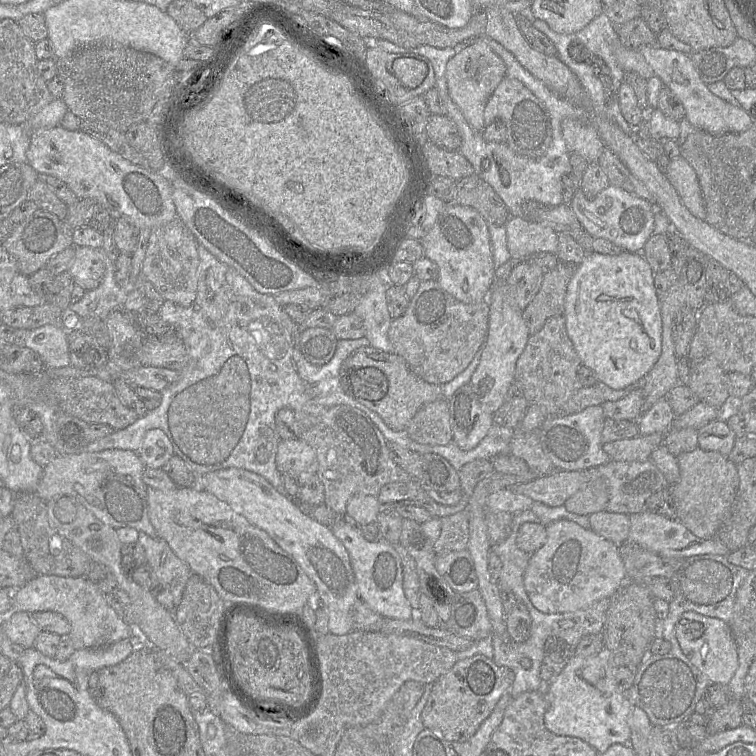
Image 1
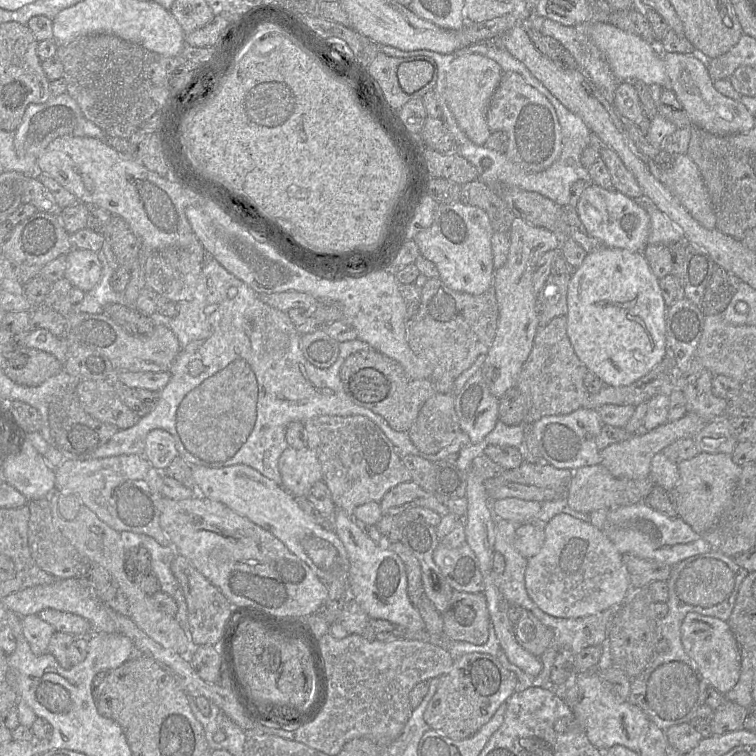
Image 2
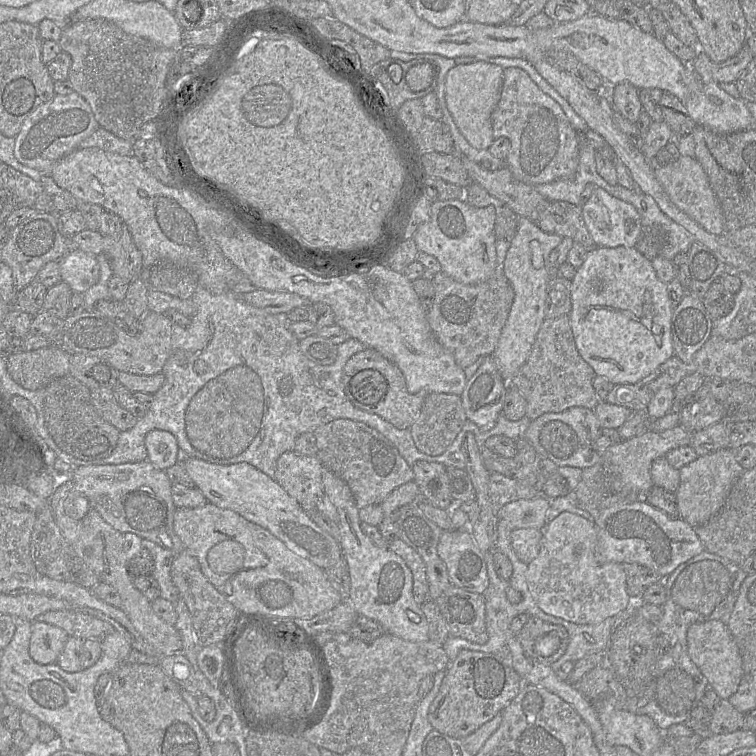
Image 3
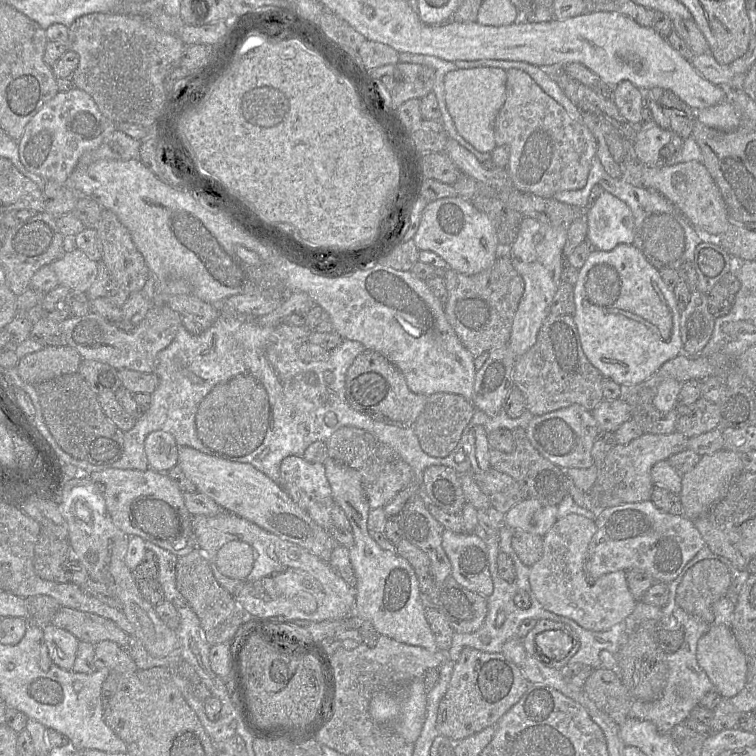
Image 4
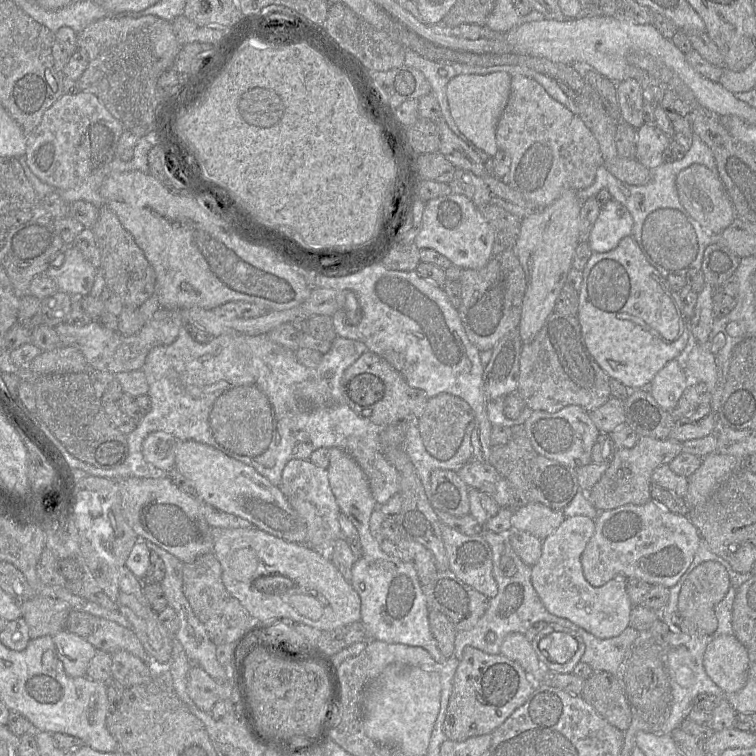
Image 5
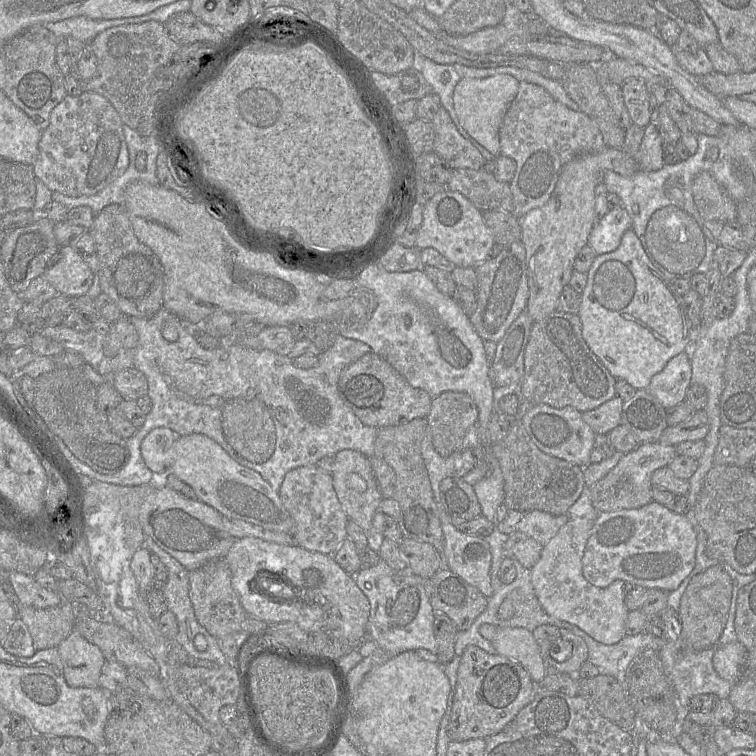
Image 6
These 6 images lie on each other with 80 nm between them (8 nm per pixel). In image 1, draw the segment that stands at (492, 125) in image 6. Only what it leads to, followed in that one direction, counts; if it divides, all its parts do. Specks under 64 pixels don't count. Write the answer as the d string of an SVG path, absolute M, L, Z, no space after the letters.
M487 37L474 39L469 45L448 60L446 81L453 102L459 107L469 125L477 131L484 130L484 109L488 99L506 75L503 60L486 43Z

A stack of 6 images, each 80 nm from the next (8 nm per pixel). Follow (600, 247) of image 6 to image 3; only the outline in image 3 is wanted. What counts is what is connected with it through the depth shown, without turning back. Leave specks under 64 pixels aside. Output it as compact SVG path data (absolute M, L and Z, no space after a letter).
M596 187L581 206L581 211L588 232L598 247L635 247L641 234L641 218L632 204L610 195L601 187Z

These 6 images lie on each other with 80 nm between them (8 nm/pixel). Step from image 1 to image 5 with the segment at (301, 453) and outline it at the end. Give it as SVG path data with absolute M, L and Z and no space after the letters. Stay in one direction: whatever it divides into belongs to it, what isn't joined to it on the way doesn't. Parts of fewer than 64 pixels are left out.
M291 459L283 469L279 488L306 524L306 545L316 551L327 551L328 556L328 550L341 538L342 531L338 520L341 511L331 490L327 470L309 460Z

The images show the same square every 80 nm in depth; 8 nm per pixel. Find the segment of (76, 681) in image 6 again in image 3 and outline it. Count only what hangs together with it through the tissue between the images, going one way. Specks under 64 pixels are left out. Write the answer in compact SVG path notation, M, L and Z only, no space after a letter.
M35 620L31 623L30 656L43 665L57 663L67 638L59 627Z

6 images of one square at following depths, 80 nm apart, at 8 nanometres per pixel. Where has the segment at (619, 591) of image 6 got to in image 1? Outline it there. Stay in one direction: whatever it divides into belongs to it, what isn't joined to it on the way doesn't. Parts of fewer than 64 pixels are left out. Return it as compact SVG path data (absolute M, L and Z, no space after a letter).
M565 519L546 525L546 543L532 554L524 573L524 587L531 603L545 614L574 612L601 599L613 598L627 580L618 545Z

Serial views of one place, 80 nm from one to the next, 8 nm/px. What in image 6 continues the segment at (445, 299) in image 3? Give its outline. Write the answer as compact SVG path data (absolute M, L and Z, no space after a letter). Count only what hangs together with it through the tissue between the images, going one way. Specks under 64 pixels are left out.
M521 240L505 246L496 257L489 257L475 266L477 275L477 307L469 315L477 334L484 341L498 343L511 324L526 309L529 297L529 286L526 265L526 250Z

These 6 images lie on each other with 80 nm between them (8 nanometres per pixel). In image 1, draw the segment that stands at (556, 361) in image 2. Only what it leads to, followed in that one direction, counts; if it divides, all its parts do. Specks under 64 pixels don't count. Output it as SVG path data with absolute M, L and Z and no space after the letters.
M556 315L547 319L542 329L529 337L525 349L516 362L515 382L522 390L528 404L539 406L546 418L567 416L561 415L562 407L578 388L583 387L577 377L581 365L583 364L568 336L565 317L564 315Z

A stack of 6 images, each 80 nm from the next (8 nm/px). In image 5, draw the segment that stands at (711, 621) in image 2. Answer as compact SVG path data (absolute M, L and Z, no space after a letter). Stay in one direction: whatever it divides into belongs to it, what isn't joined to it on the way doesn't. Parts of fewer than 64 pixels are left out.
M734 634L715 637L703 658L707 675L724 693L735 693L744 687L748 663L747 649Z

